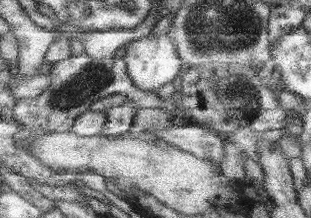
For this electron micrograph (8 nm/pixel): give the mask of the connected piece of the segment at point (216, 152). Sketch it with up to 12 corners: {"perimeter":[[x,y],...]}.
{"perimeter":[[196,123],[151,131],[158,139],[220,165],[226,138]]}

